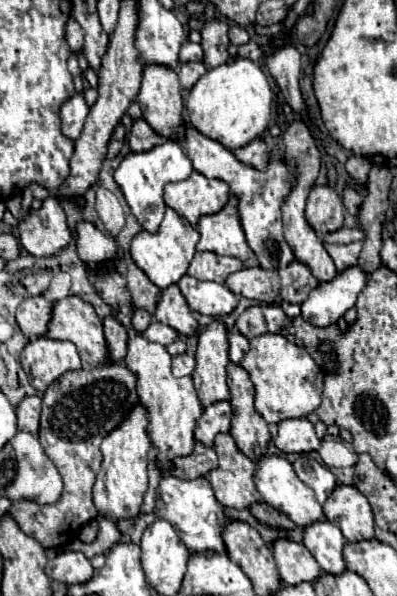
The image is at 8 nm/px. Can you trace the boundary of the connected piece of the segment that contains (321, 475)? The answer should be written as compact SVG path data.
M301 455L299 459L295 459L293 469L297 473L297 477L315 491L317 501L323 505L325 499L331 495L331 491L337 487L337 477L325 467L321 465L317 459L311 459L307 455Z

